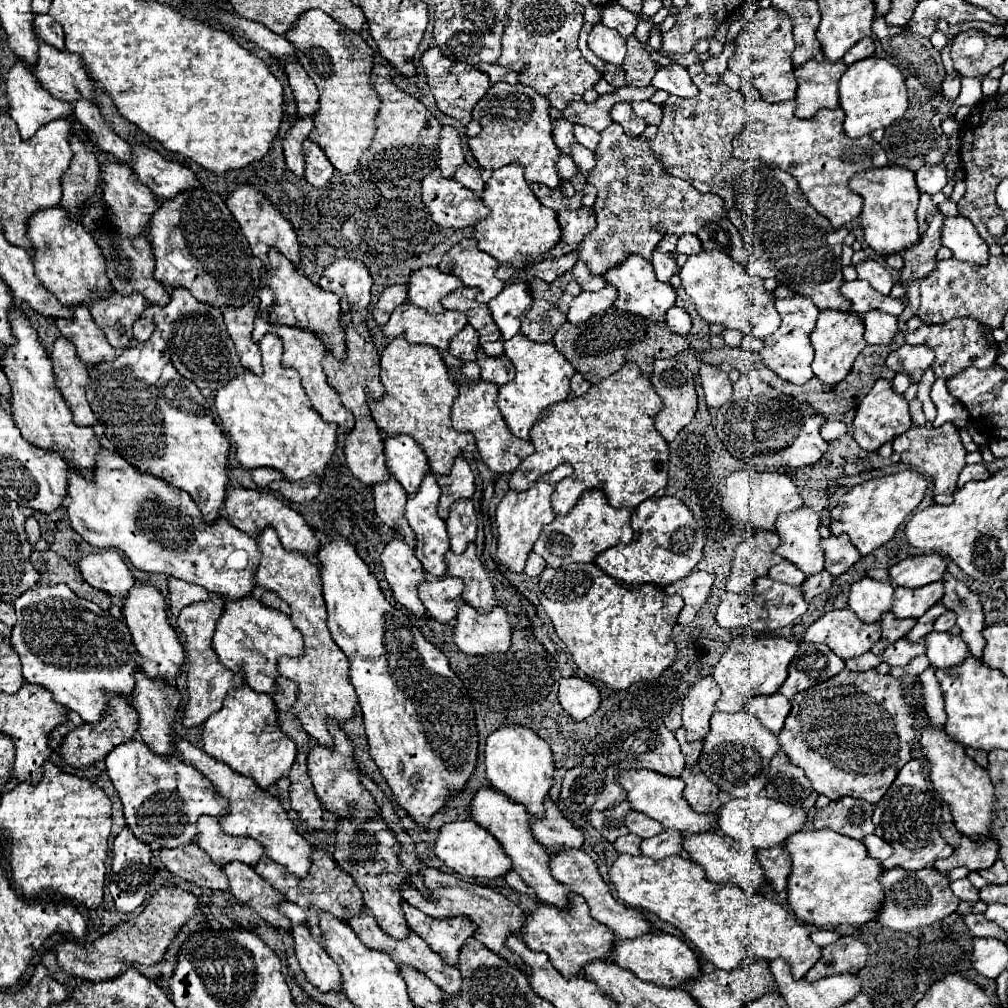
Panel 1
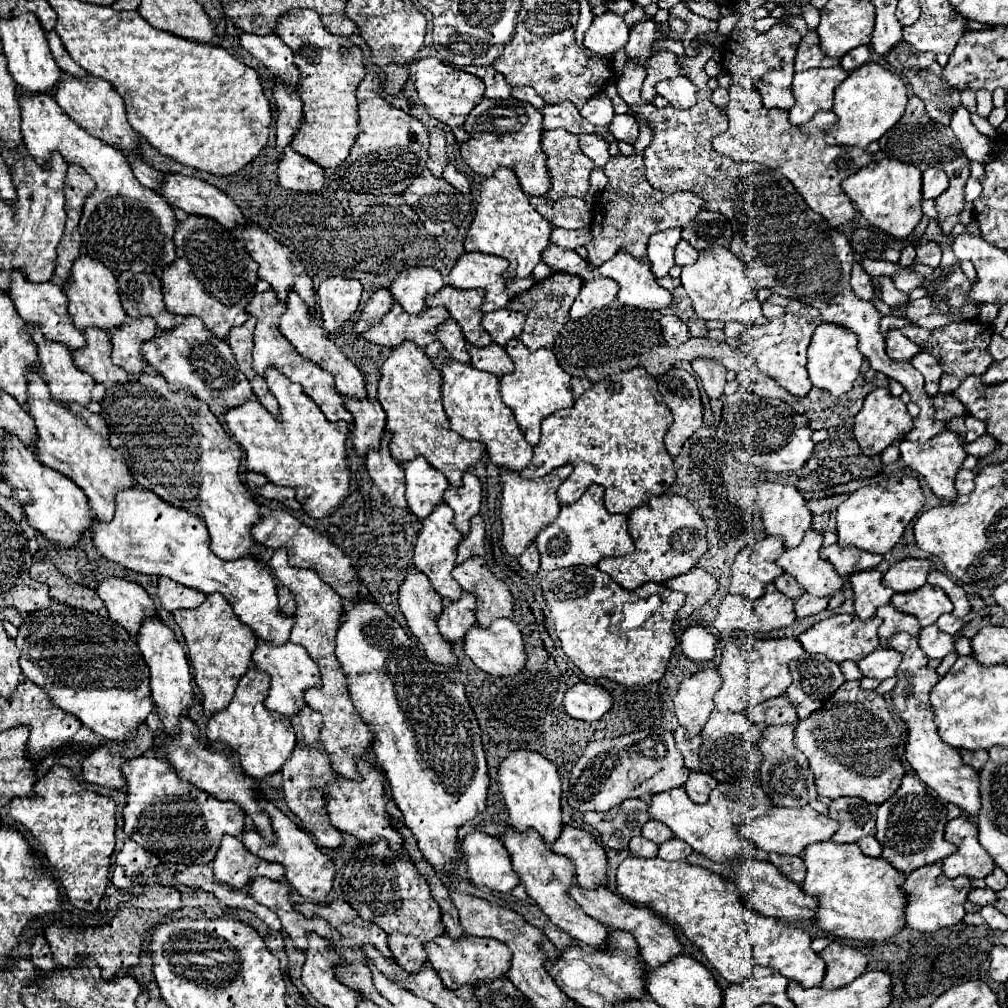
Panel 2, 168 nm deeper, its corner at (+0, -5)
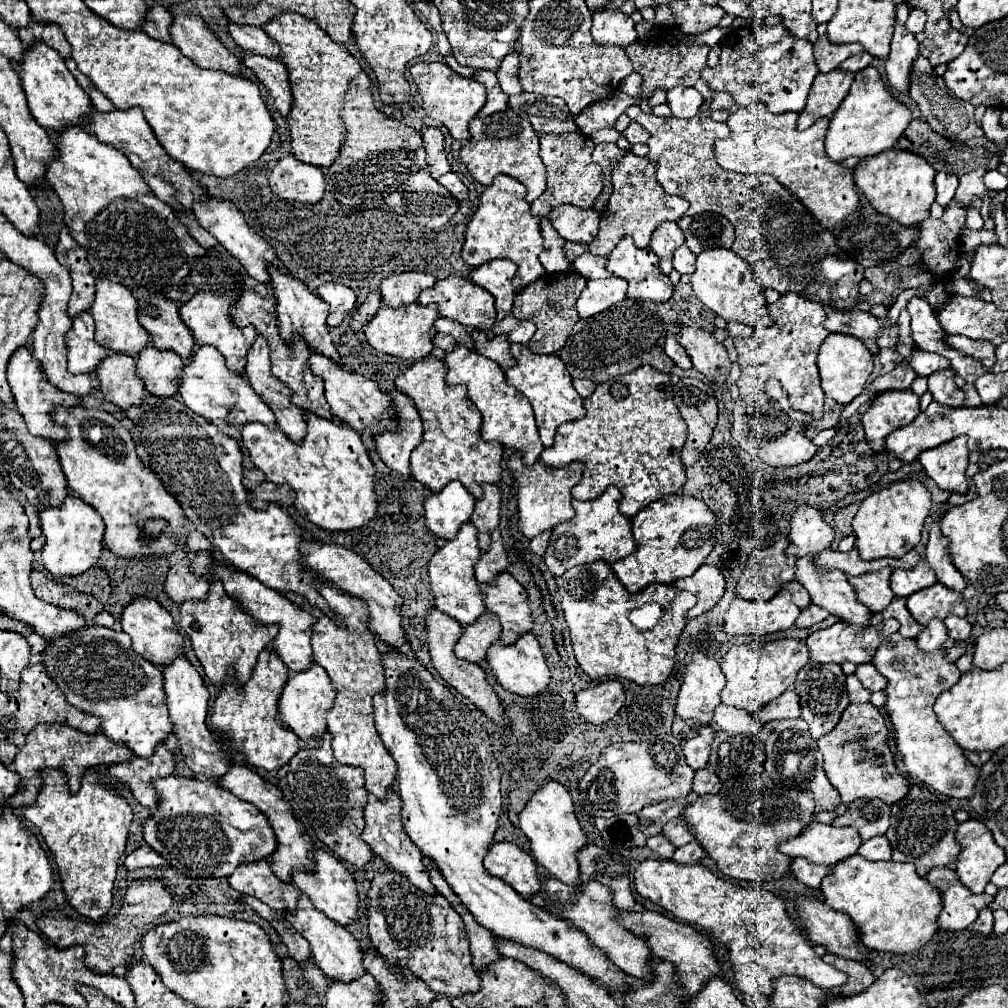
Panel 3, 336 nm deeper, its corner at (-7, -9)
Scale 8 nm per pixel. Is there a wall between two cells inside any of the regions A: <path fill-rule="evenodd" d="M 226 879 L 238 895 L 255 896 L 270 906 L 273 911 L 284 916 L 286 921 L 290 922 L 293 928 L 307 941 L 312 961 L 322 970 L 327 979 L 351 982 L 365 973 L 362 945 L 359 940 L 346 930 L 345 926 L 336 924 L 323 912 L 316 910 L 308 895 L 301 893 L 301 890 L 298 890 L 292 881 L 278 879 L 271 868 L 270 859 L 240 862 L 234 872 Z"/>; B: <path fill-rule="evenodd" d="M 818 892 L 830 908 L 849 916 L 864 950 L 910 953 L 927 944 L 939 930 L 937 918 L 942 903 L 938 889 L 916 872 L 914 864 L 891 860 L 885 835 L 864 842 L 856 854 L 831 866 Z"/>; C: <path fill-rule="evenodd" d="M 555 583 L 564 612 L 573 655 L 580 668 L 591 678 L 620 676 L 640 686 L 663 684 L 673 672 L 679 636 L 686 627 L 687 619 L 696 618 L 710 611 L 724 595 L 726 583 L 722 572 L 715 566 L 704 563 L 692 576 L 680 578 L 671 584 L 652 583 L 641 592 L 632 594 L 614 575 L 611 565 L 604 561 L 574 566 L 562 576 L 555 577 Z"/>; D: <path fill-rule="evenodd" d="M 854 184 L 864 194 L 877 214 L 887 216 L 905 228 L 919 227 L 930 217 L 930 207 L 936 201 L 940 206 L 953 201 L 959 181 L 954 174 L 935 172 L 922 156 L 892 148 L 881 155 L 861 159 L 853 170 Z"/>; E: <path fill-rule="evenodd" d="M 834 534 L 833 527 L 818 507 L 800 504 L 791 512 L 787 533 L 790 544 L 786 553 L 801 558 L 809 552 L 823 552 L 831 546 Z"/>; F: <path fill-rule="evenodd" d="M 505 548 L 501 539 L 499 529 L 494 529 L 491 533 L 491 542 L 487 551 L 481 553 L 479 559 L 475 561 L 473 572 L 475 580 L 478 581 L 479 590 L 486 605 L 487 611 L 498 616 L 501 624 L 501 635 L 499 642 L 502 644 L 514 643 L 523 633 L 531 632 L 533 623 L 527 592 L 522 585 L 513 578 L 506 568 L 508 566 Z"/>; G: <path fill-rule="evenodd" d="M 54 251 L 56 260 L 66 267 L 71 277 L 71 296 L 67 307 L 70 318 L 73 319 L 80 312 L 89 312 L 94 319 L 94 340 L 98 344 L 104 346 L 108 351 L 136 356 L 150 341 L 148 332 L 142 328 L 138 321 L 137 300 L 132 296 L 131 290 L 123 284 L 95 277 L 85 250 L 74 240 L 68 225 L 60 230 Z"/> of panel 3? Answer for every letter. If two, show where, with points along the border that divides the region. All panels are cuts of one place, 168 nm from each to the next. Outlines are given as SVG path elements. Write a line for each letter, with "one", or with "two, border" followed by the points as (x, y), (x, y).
A: two, border (301, 893), (292, 910), (285, 910), (280, 913)
B: two, border (856, 853), (872, 860), (890, 860)
C: two, border (673, 585), (679, 589), (689, 591), (696, 598), (695, 604), (685, 614), (687, 618)
D: two, border (936, 172), (933, 178), (935, 200)
E: one
F: two, border (505, 571), (501, 571), (491, 583), (479, 583)
G: two, border (96, 278), (94, 280), (94, 297), (87, 311)

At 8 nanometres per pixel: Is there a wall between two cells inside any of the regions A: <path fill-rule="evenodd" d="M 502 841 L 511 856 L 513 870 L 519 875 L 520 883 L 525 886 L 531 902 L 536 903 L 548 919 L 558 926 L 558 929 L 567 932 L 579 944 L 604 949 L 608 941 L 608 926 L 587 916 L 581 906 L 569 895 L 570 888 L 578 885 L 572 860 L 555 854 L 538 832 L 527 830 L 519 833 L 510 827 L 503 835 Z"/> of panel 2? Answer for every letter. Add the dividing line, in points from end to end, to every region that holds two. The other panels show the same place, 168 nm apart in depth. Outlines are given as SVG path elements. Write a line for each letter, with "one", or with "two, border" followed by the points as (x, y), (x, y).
A: one

